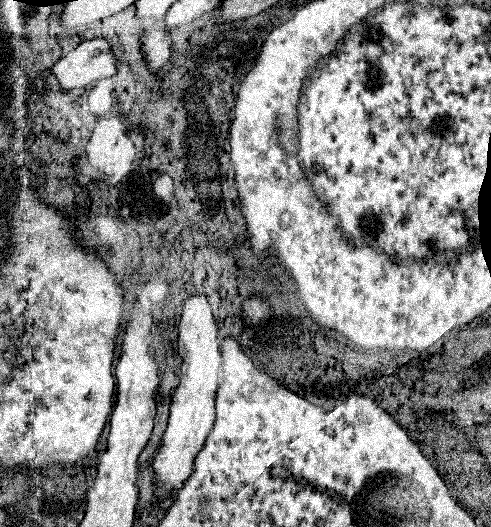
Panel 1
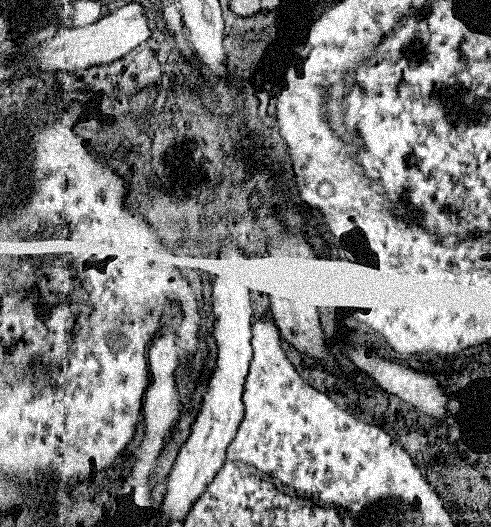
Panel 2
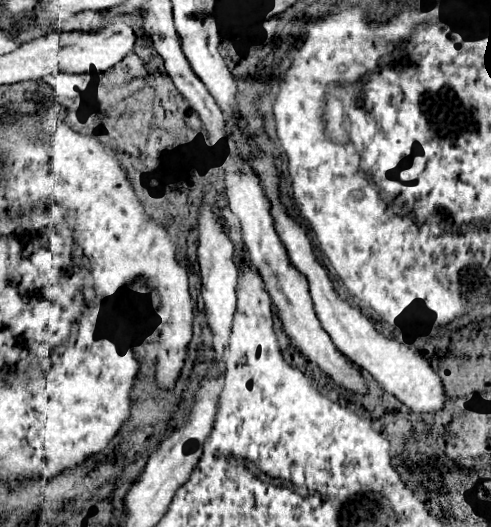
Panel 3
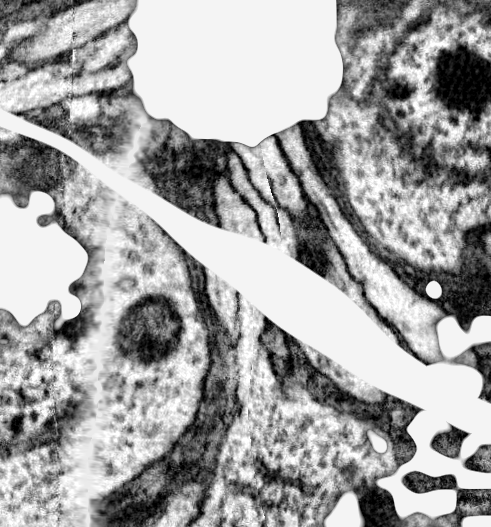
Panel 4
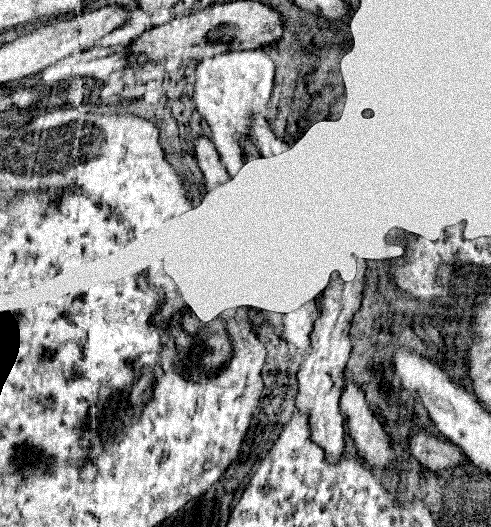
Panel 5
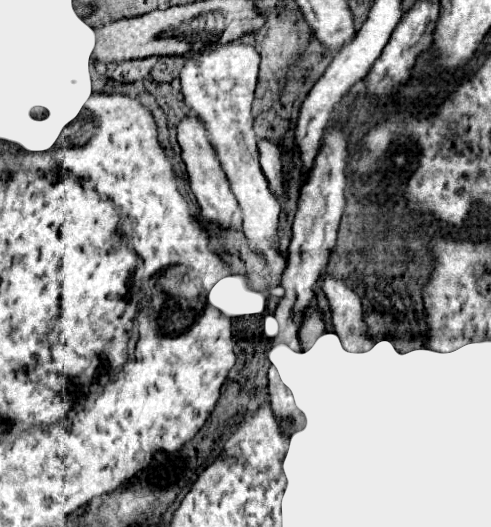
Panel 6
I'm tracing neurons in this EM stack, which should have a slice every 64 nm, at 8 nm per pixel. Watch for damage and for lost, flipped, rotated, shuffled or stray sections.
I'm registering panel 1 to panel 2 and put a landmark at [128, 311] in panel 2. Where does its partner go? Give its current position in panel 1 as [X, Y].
[94, 330]

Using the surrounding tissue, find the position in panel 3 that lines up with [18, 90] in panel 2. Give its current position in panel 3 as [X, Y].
[10, 91]

